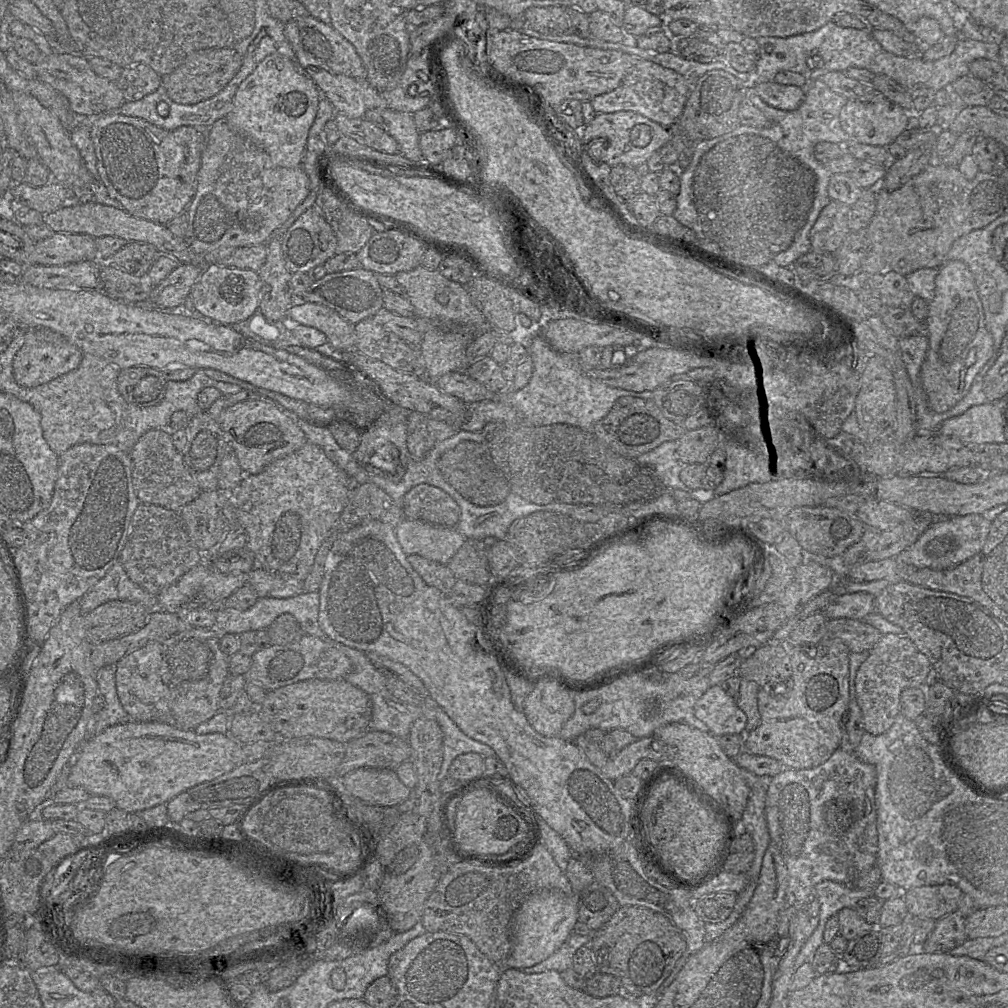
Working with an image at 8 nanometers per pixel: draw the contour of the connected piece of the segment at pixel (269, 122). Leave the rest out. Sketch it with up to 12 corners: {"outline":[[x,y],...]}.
{"outline":[[287,58],[238,86],[229,127],[301,166],[321,92]]}

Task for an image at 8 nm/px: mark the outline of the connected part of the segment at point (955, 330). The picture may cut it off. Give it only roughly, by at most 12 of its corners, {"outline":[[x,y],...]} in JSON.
{"outline":[[974,277],[935,279],[920,379],[943,413],[993,355]]}

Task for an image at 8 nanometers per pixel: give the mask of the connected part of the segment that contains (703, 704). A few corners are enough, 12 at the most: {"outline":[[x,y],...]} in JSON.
{"outline":[[720,685],[694,714],[715,737],[744,735],[747,716]]}

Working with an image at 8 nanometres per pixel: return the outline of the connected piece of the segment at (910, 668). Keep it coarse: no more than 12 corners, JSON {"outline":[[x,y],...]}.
{"outline":[[882,635],[859,667],[865,732],[881,735],[901,693],[924,686],[928,658],[907,636]]}

